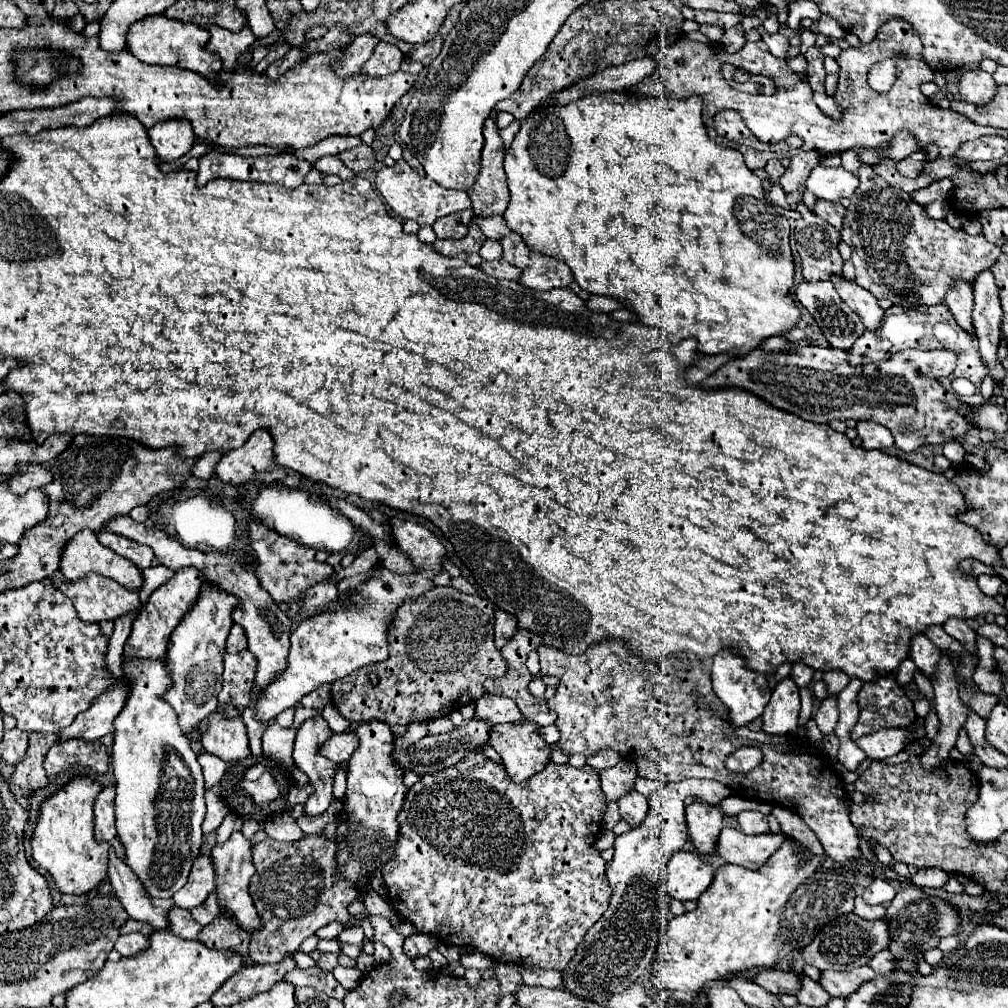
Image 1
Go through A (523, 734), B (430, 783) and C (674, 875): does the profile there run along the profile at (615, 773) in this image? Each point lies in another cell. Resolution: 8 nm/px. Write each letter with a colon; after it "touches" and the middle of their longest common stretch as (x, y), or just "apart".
A: apart
B: touches (601, 787)
C: apart

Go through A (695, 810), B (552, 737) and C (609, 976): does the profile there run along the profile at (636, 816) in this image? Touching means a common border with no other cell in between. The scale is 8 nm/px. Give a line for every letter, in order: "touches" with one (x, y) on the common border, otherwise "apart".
A: apart
B: apart
C: touches (646, 815)

